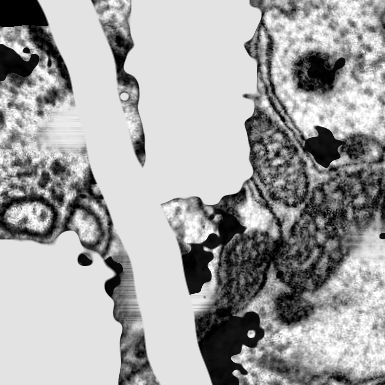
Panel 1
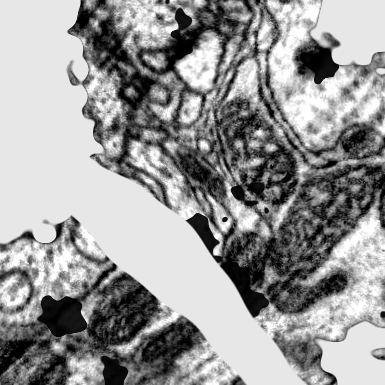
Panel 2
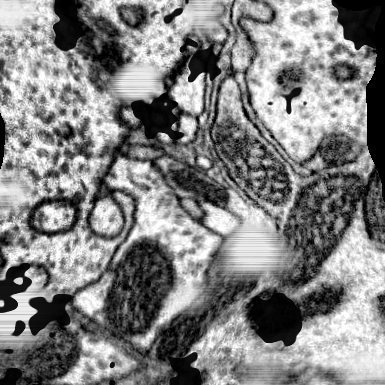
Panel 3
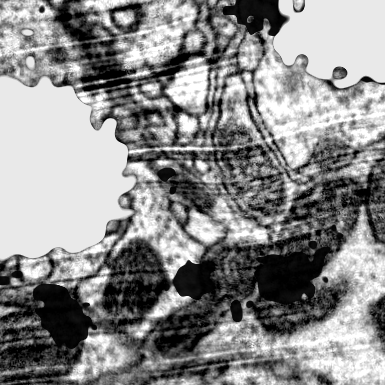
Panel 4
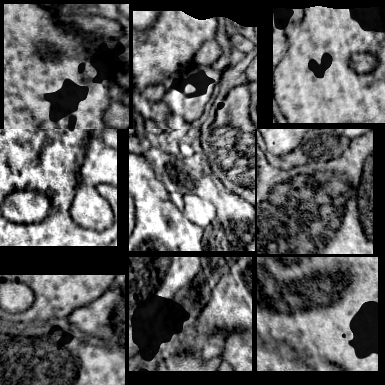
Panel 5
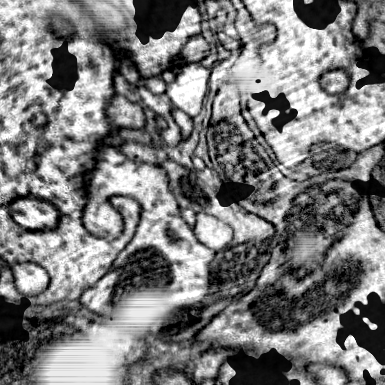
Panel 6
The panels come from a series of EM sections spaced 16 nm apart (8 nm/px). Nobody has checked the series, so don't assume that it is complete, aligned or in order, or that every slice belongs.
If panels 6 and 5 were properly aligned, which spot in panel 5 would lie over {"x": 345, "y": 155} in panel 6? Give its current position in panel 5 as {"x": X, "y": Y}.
{"x": 339, "y": 142}

